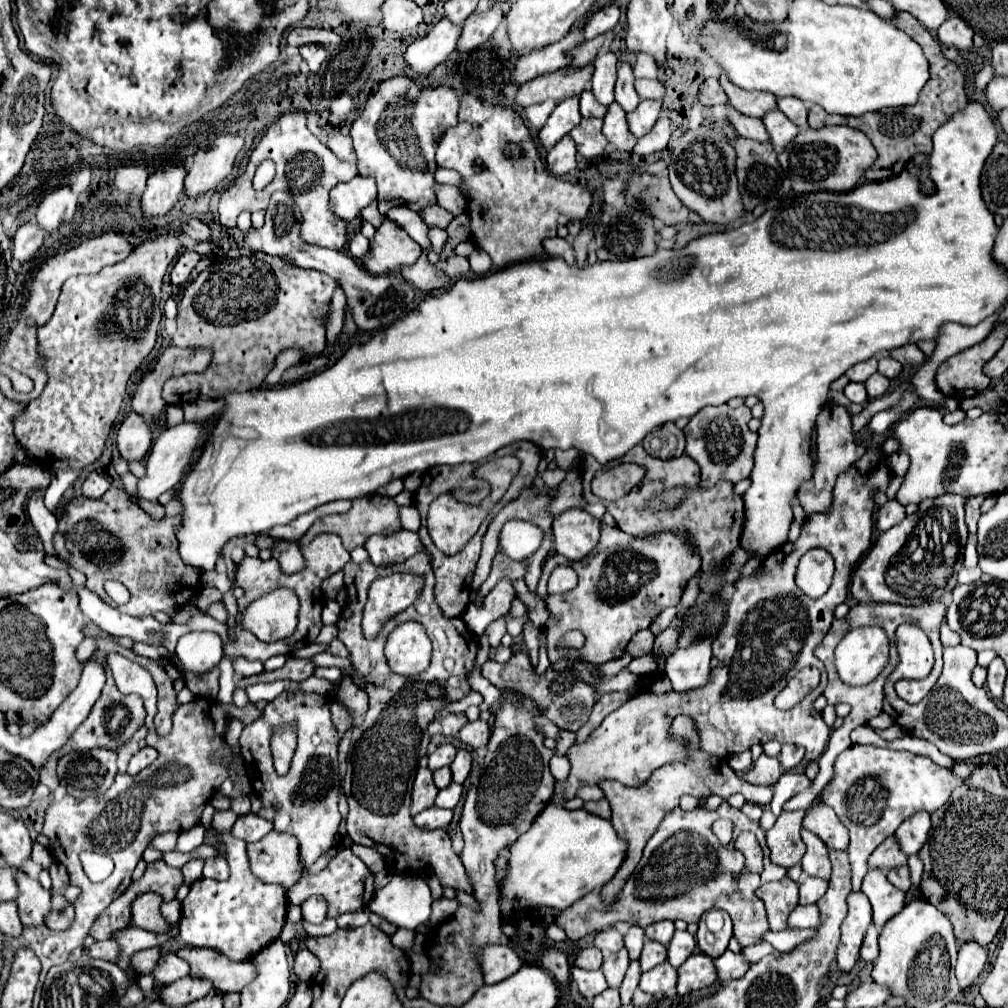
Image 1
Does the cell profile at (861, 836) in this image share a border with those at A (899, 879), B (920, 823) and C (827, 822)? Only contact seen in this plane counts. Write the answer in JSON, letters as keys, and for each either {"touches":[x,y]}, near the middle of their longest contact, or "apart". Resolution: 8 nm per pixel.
{"A":"apart","B":{"touches":[909,817]},"C":{"touches":[839,820]}}

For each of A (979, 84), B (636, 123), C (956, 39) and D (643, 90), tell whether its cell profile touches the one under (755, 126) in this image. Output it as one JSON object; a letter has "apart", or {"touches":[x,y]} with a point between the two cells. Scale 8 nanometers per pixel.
{"A":"apart","B":"apart","C":"apart","D":"apart"}

